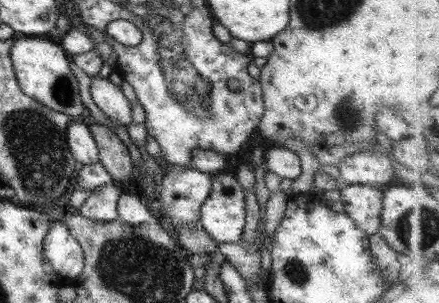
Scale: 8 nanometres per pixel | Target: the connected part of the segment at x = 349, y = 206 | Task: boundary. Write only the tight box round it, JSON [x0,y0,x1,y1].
[340,185,384,236]

